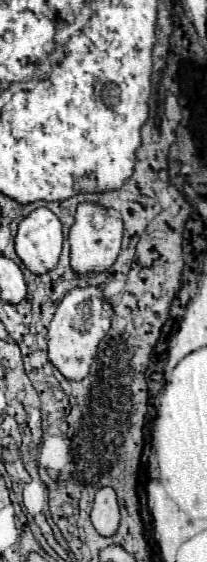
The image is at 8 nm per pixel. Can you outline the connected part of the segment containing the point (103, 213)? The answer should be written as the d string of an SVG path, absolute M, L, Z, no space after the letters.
M83 202L77 206L75 224L69 232L71 266L75 272L105 272L117 258L123 238L123 220L113 218L109 210L97 202Z

